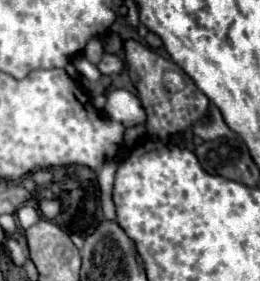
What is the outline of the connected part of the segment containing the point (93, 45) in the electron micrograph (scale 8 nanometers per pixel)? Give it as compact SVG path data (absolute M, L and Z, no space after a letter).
M92 38L92 40L88 42L88 46L86 46L86 52L84 52L84 56L88 58L88 62L92 62L92 64L98 64L98 62L100 62L100 58L102 58L102 54L104 54L104 50L102 50L102 44L100 44L100 40L98 40L98 38Z

